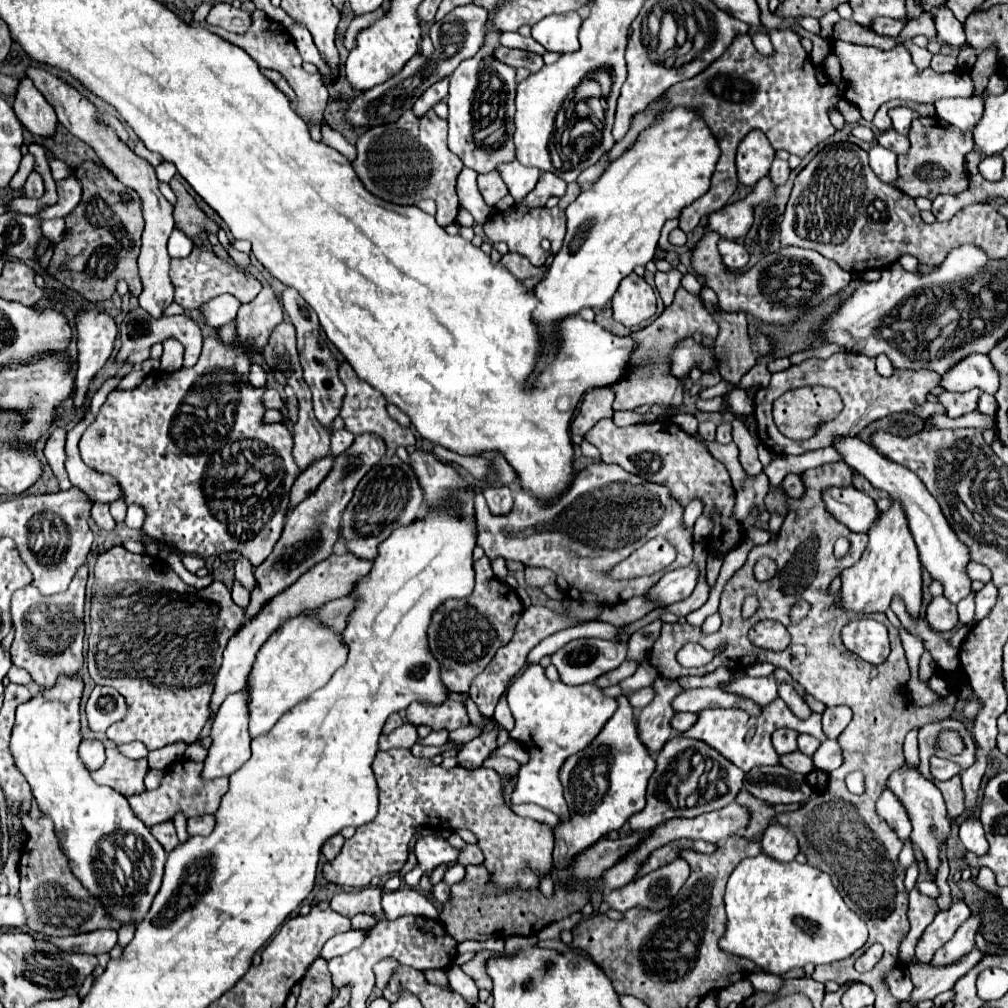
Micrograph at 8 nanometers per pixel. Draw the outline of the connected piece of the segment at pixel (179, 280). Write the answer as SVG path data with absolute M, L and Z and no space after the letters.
M195 246L187 258L173 258L169 274L175 286L175 302L184 310L198 309L203 302L221 294L231 294L245 304L245 302L251 302L253 292L261 290L259 280L251 272L245 272L233 262L221 260L211 248L205 248L205 246Z

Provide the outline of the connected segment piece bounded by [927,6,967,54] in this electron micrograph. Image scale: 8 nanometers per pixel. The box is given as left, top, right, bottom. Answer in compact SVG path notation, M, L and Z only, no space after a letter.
M943 6L935 8L935 26L937 26L937 36L933 40L929 40L929 44L927 44L927 50L931 54L939 54L943 44L959 48L967 42L961 22L953 16L953 12L949 8L943 8Z

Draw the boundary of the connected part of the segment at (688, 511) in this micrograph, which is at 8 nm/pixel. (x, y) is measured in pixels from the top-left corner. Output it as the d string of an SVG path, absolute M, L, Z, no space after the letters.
M699 498L691 500L691 502L685 506L685 514L683 514L683 518L685 518L685 524L687 524L689 528L693 528L695 520L697 520L701 514L703 514L703 502L701 502Z

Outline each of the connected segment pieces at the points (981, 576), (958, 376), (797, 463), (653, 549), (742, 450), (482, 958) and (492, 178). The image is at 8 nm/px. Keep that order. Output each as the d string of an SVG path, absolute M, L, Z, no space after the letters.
M971 562L967 566L967 574L969 574L971 580L981 580L981 582L989 582L991 580L991 572L983 564L977 564L977 562Z
M971 354L941 378L940 387L949 392L965 392L971 388L979 388L981 392L995 394L999 390L999 380L1001 376L987 356Z
M821 448L821 450L815 450L815 452L805 452L801 456L775 456L771 460L771 464L763 470L767 476L769 476L769 482L771 486L779 486L781 480L787 476L787 474L797 474L801 476L805 470L809 468L815 468L815 466L823 466L823 464L829 464L829 462L837 462L841 460L839 458L839 452L835 448Z
M657 536L649 540L645 546L641 546L637 552L633 552L627 560L617 564L611 570L611 578L637 578L637 576L649 576L663 568L667 568L677 558L677 550L667 542L667 538Z
M733 420L733 434L735 434L735 444L739 448L739 462L741 462L743 470L749 476L761 474L763 466L757 458L757 440L755 440L755 436L739 420Z
M481 950L481 952L477 952L477 956L475 956L471 962L467 962L467 964L461 966L461 970L463 970L467 976L473 978L473 982L477 984L477 988L485 988L485 990L489 990L489 992L491 992L491 978L489 978L489 974L487 974L487 962L489 962L491 958L497 958L495 952L491 952L491 950Z
M487 172L479 176L479 190L483 194L483 200L487 202L487 206L495 206L503 196L509 194L503 178L499 172Z

